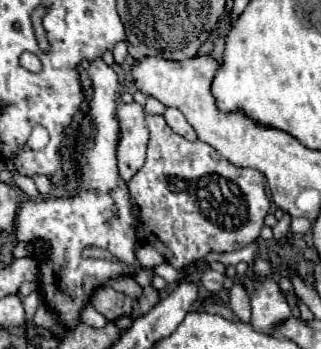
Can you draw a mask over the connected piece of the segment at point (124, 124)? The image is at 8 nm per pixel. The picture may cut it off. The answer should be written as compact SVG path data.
M137 102L121 104L117 108L117 120L119 120L117 166L119 166L119 176L125 182L129 182L145 162L149 130L145 126L143 106L139 106Z

